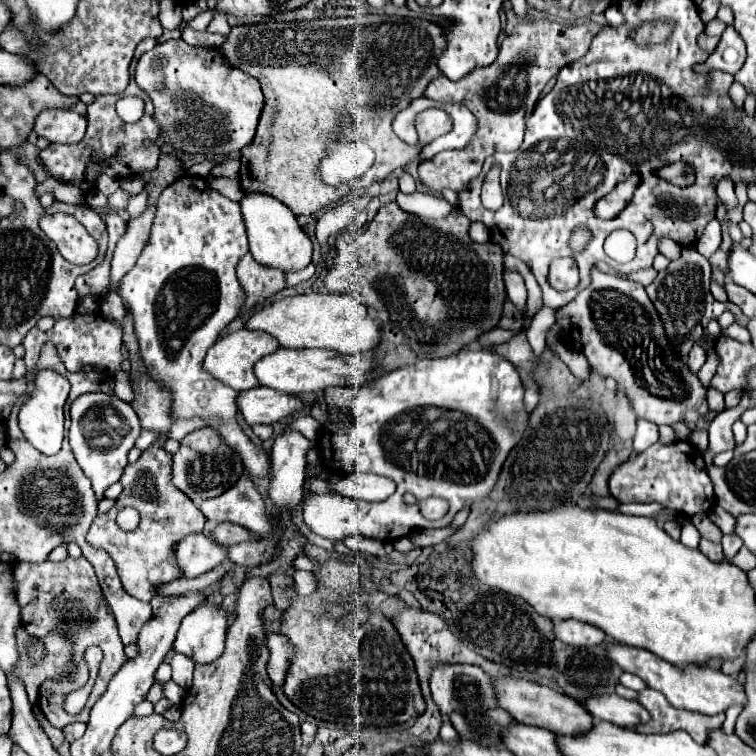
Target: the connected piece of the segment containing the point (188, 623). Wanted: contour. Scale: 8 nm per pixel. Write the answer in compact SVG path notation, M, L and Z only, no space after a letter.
M207 598L195 612L183 618L175 638L175 652L189 656L195 664L215 662L225 648L227 616Z

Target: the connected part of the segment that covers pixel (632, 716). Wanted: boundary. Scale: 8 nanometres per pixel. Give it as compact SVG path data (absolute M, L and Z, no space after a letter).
M617 694L587 700L587 710L595 720L609 720L611 724L621 724L623 728L635 728L641 722L649 722L649 712L645 712L641 704L635 700L625 700Z

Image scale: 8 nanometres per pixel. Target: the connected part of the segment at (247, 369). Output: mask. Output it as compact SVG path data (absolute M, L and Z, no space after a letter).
M239 330L239 332L233 332L233 334L227 334L223 338L219 338L207 352L205 356L205 362L203 362L203 368L213 374L217 380L221 380L223 384L231 386L233 390L237 392L243 392L243 390L249 390L249 388L255 388L255 386L261 386L259 380L255 378L253 374L253 366L255 362L259 362L265 354L269 356L271 352L277 352L281 346L279 342L271 336L271 334L265 334L265 332L253 332L253 330Z

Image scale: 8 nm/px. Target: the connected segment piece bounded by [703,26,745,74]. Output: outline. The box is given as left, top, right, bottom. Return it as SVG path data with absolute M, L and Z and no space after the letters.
M727 26L717 50L709 56L703 68L705 72L709 68L717 68L717 70L735 74L743 66L743 62L745 62L745 42L741 40L739 32L733 26Z

